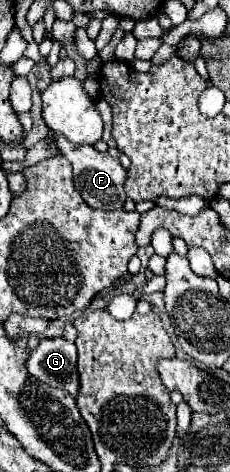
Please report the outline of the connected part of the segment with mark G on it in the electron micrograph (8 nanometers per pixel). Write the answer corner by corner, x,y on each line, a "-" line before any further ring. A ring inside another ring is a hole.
44,338
26,362
28,372
52,388
66,390
76,396
78,370
76,346
64,338

